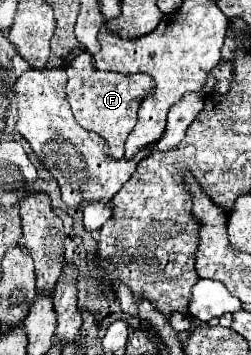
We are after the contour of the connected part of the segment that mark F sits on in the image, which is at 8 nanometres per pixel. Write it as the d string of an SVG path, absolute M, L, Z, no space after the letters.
M81 53L67 67L67 99L73 109L75 121L107 143L111 159L123 159L123 145L127 135L133 131L137 121L137 109L145 93L153 91L153 79L149 75L121 75L111 71L97 71L93 67L91 55Z

